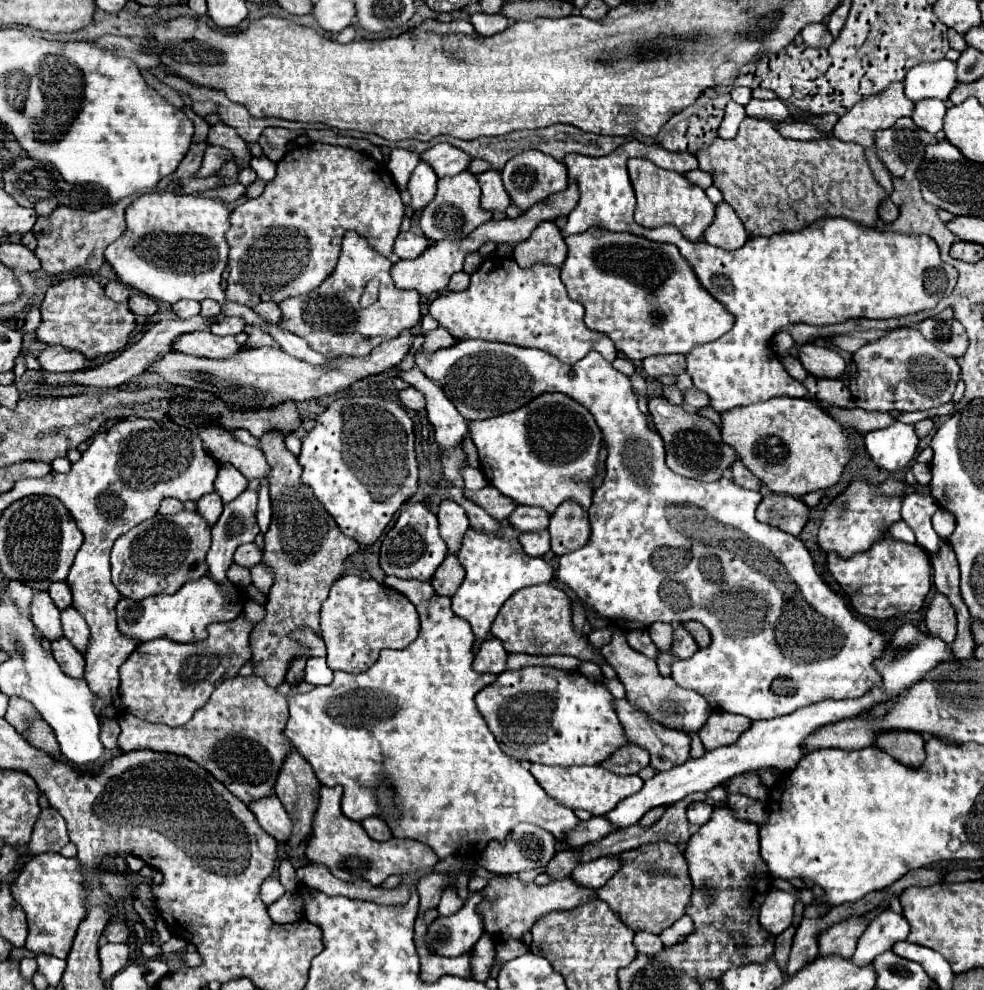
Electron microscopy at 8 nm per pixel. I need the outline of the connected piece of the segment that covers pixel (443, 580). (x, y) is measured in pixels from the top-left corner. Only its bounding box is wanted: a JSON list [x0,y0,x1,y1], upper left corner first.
[430,554,464,596]

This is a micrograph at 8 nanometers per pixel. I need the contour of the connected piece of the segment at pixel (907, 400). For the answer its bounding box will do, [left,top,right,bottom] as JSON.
[848,328,960,412]

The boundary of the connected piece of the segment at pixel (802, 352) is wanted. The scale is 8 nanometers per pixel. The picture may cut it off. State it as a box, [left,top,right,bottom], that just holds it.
[798,344,846,378]

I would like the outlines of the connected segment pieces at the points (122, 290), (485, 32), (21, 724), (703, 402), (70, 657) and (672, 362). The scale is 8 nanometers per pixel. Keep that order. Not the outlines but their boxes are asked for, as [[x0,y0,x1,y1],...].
[[104,282,132,302],[470,12,508,36],[5,696,36,732],[684,388,710,412],[52,638,84,680],[644,354,686,378]]

